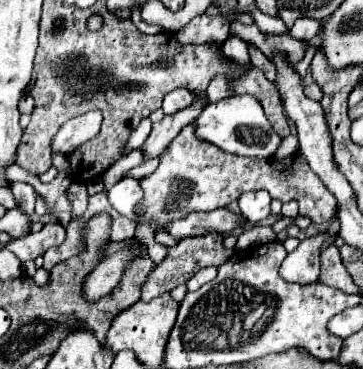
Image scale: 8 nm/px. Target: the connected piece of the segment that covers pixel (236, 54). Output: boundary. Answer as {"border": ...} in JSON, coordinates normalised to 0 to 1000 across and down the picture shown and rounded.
{"border":[[[631,100],[620,111],[620,127],[614,127],[614,144],[642,160],[653,176],[664,182],[691,182],[691,160],[686,160],[686,133],[680,133],[680,117],[658,100]]]}

